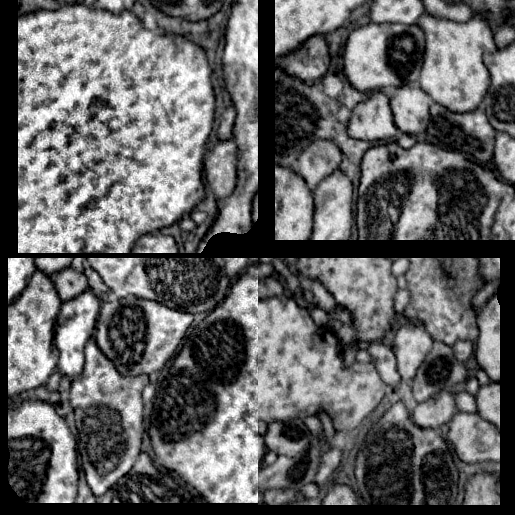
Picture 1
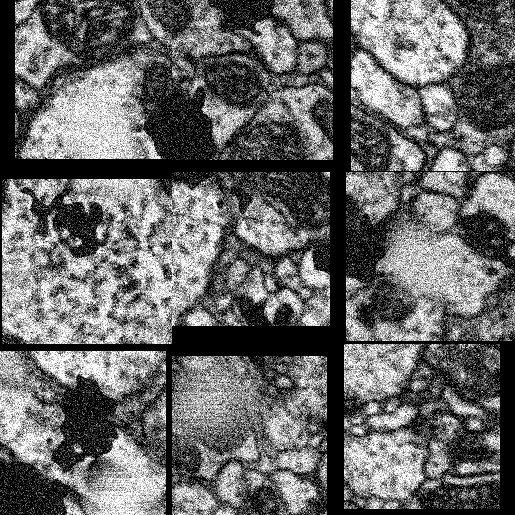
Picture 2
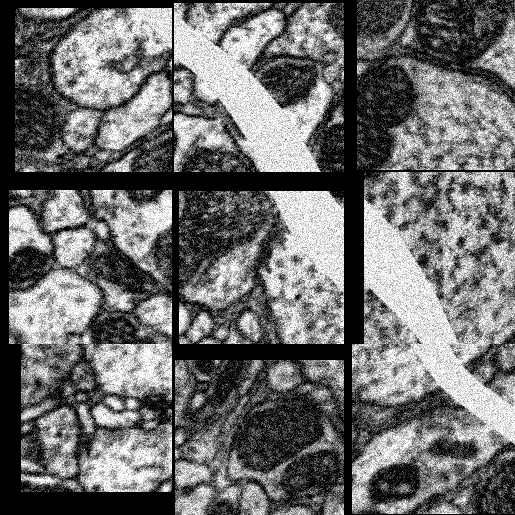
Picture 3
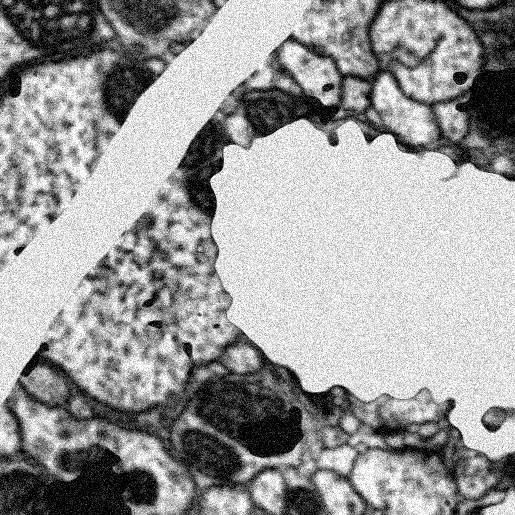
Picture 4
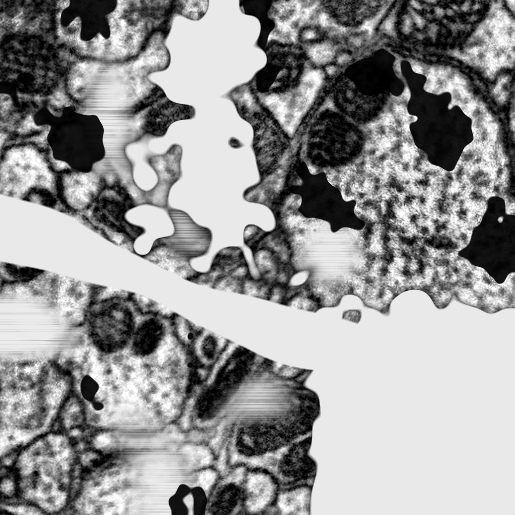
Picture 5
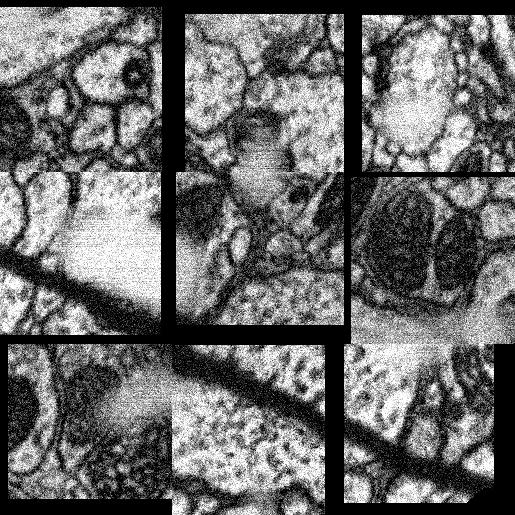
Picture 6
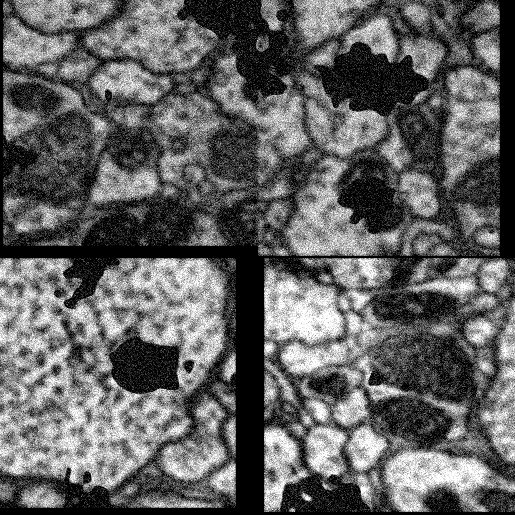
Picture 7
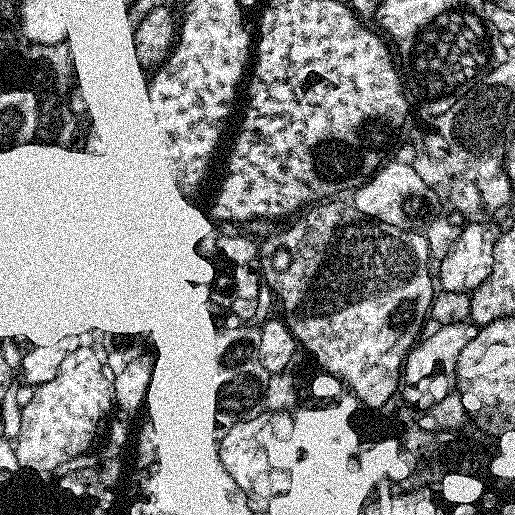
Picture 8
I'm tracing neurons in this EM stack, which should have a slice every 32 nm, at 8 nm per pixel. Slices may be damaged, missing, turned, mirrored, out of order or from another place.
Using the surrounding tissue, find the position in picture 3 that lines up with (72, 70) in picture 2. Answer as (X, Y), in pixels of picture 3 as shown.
(479, 72)

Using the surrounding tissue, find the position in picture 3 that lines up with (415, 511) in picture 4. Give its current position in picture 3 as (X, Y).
(125, 487)

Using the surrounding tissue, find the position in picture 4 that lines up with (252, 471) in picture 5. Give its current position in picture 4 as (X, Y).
(277, 473)

